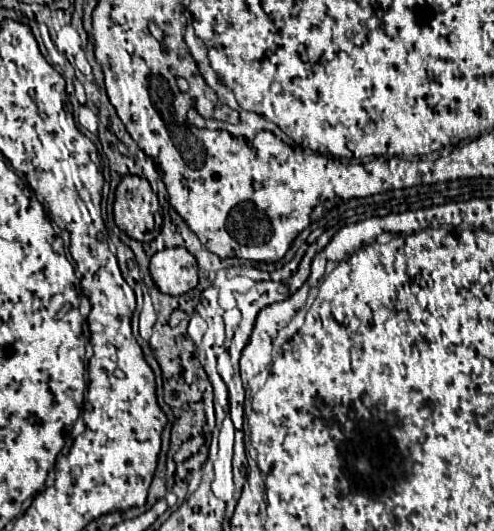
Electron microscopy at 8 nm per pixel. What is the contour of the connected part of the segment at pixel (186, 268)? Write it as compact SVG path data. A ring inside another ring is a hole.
M165 248L149 262L153 282L163 294L185 294L197 286L197 262L185 248Z

